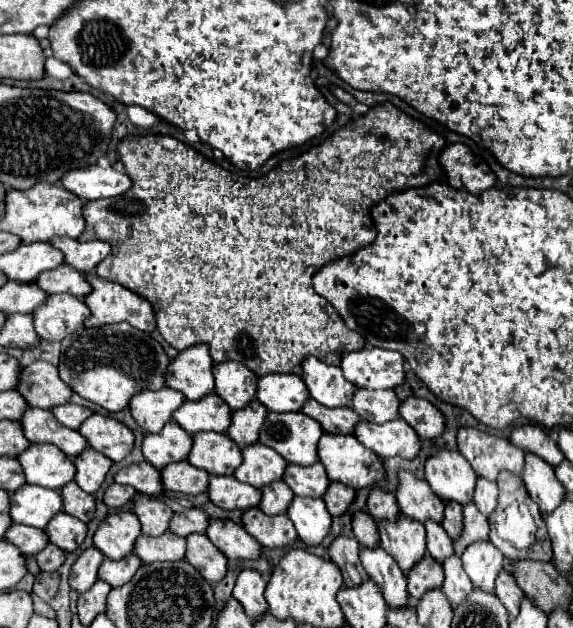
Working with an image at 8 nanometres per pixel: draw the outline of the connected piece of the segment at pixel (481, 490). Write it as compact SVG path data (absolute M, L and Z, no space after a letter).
M483 477L477 479L477 487L475 487L475 505L477 509L489 517L495 507L497 507L497 495L499 495L499 489L497 489L497 483L491 483Z

